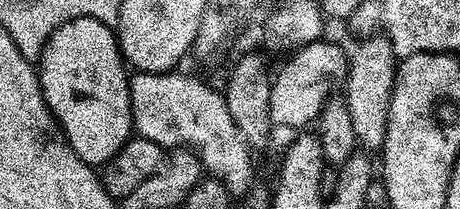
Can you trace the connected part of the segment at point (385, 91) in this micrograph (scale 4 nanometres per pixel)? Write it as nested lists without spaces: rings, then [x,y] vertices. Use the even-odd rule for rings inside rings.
[[[365,37],[358,43],[361,44],[347,55],[349,69],[345,73],[343,97],[351,113],[351,129],[355,131],[358,144],[362,148],[370,147],[365,149],[377,153],[385,140],[387,113],[391,109],[391,93],[399,57],[394,53],[391,41],[384,37]]]

